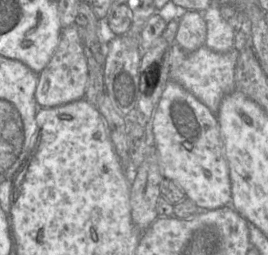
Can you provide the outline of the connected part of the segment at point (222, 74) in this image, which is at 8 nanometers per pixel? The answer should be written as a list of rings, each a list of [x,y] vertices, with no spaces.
[[[173,43],[170,51],[169,78],[189,91],[216,115],[223,98],[236,90],[234,73],[238,56],[239,50],[236,48],[218,53],[204,45],[194,52],[186,52]]]

